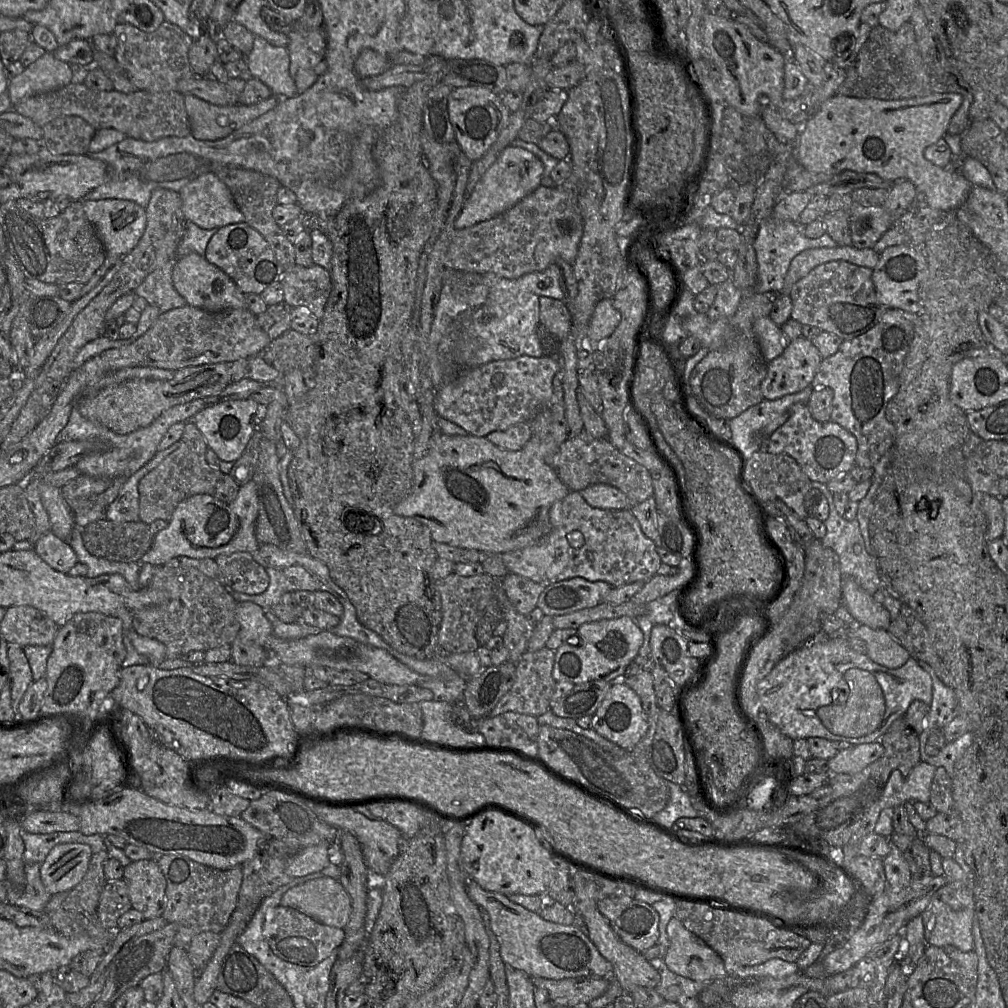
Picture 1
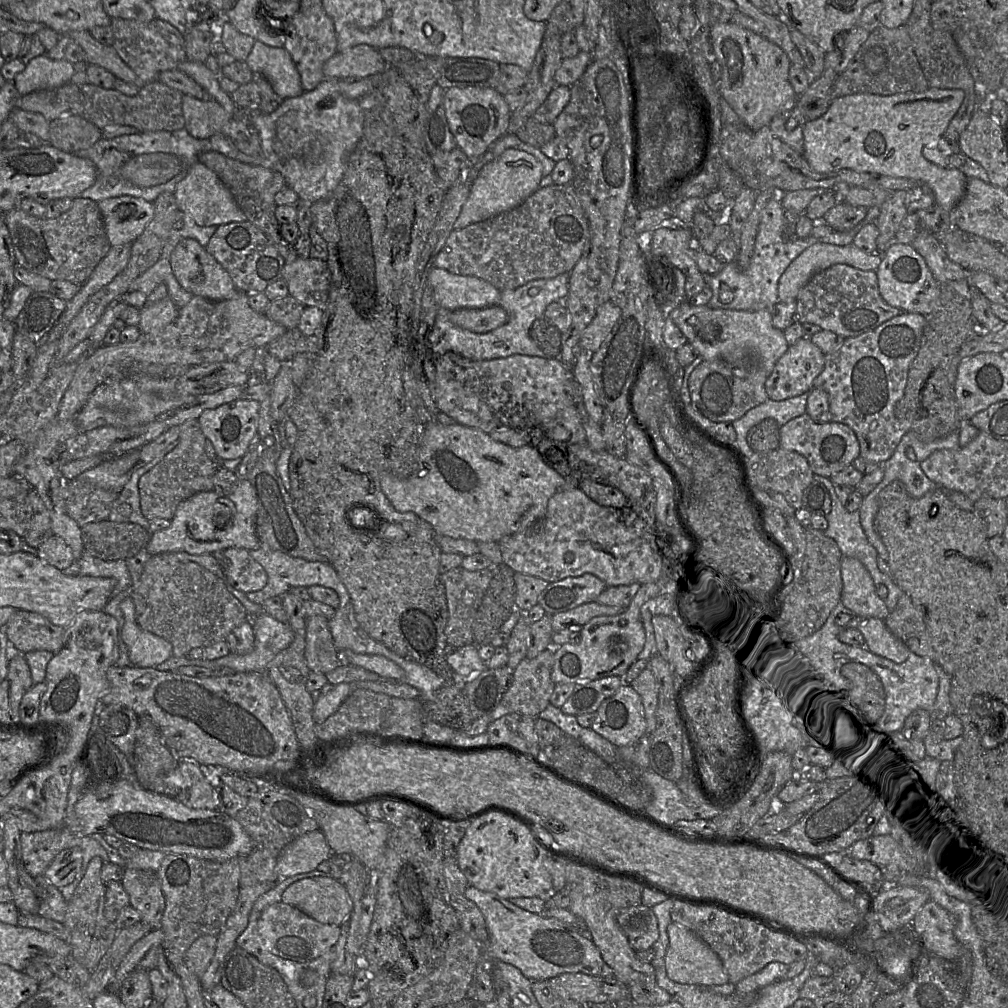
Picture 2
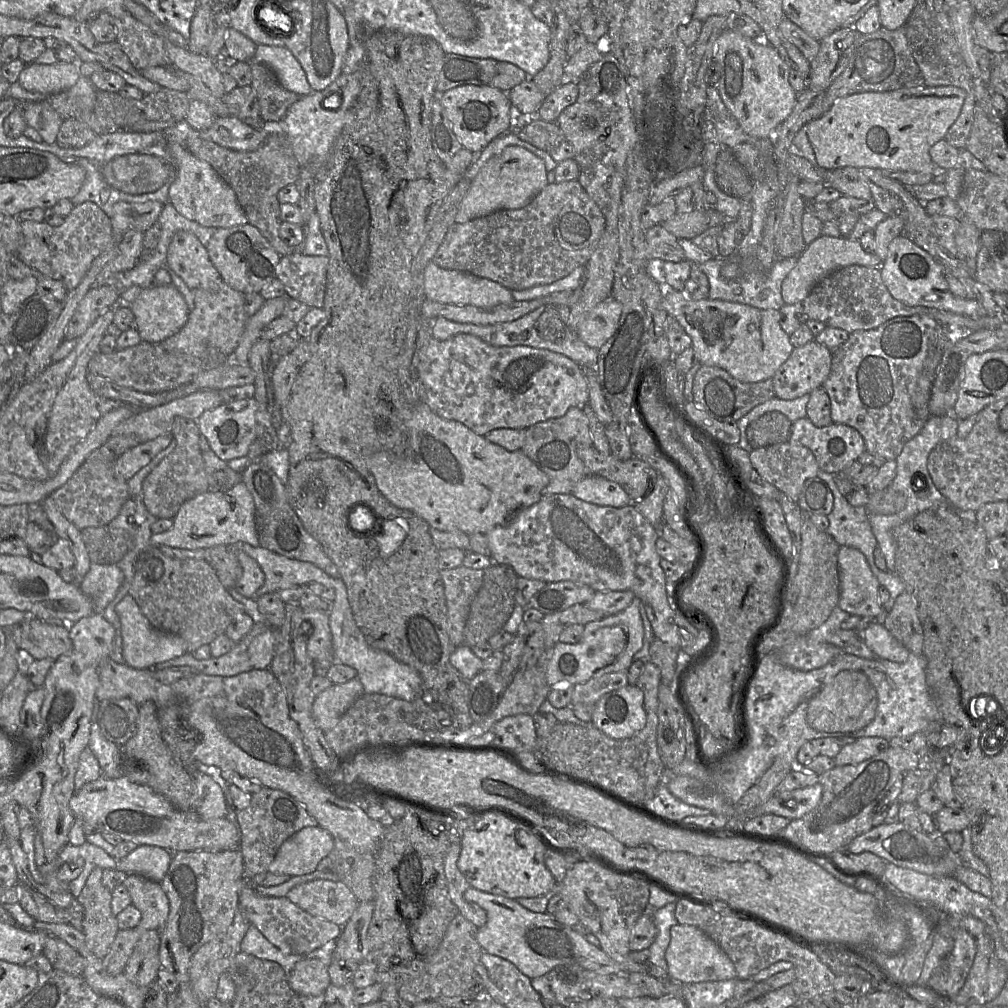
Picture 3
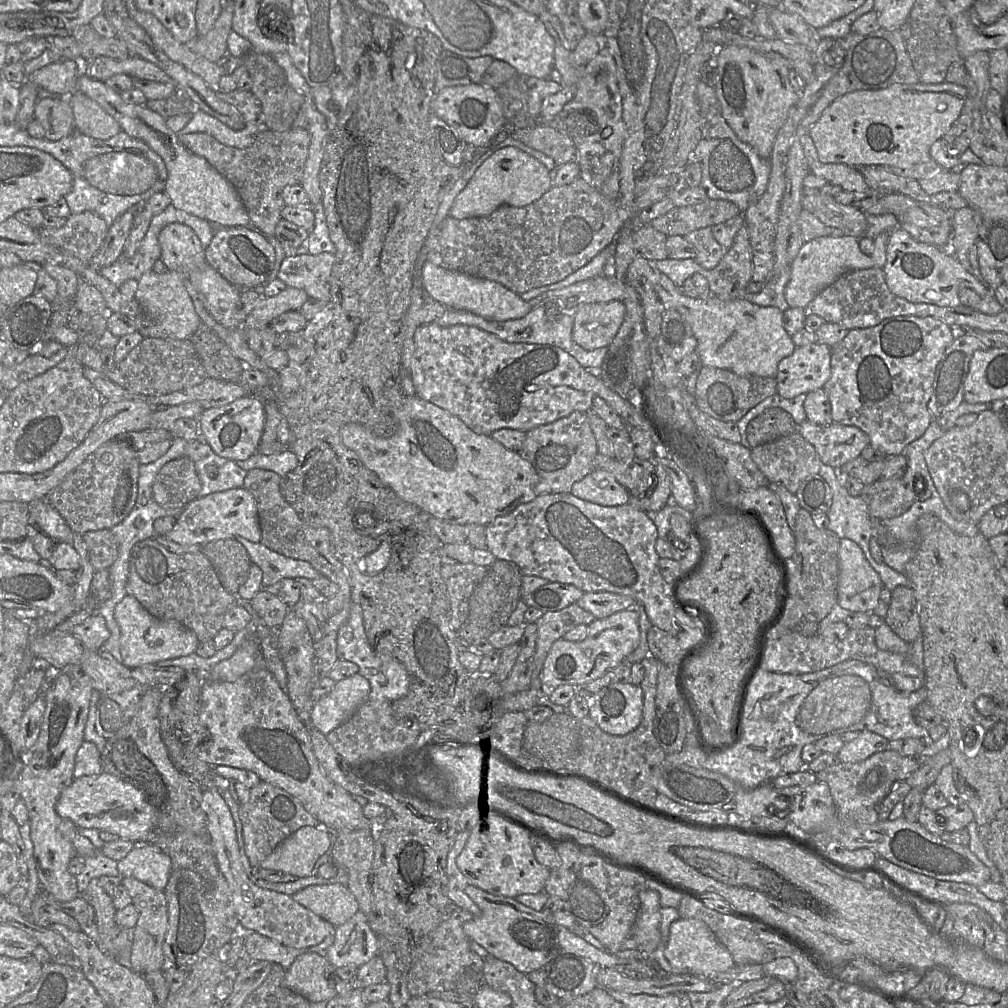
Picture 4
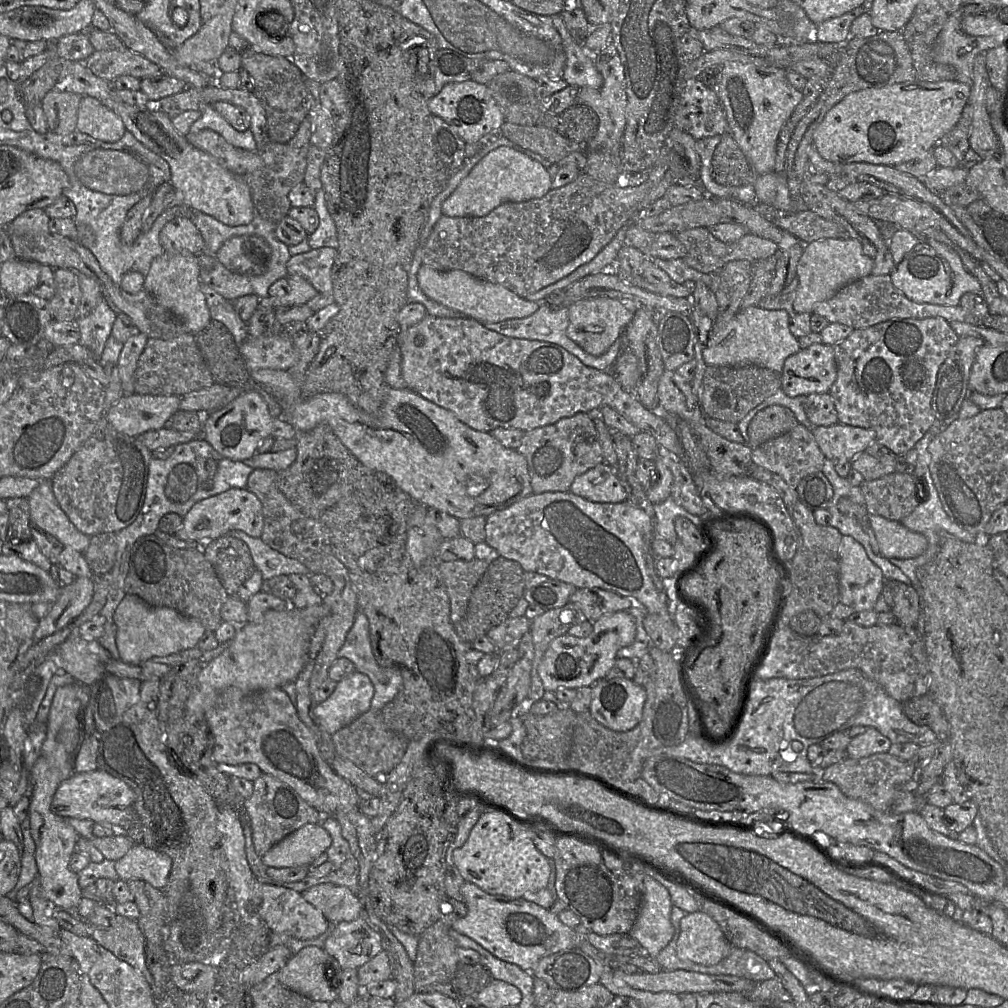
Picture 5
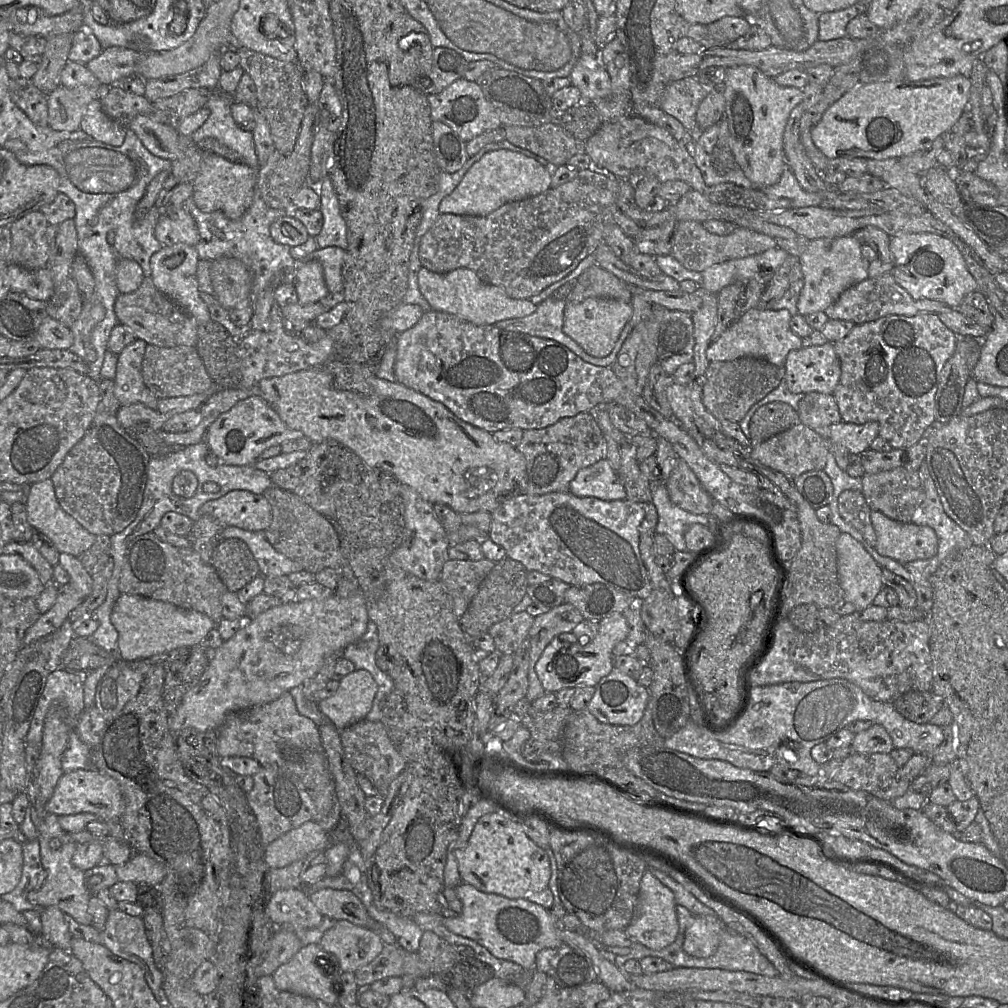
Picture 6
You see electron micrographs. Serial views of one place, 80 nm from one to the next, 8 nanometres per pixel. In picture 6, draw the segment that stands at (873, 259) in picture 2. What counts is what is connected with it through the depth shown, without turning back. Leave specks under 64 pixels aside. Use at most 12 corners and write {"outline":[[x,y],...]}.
{"outline":[[855,235],[811,240],[799,256],[800,315],[824,312],[869,278]]}

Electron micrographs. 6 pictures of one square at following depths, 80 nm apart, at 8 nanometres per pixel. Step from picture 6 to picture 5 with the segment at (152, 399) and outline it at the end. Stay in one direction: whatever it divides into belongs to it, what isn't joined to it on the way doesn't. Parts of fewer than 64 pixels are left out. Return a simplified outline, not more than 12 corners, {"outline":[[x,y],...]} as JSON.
{"outline":[[136,333],[122,344],[116,366],[123,395],[134,394],[134,373],[147,340]]}

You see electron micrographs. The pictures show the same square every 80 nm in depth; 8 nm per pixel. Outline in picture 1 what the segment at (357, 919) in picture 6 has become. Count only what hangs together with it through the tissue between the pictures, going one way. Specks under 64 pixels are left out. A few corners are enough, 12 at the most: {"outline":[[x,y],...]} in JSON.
{"outline":[[339,880],[290,888],[280,905],[342,929],[351,913]]}

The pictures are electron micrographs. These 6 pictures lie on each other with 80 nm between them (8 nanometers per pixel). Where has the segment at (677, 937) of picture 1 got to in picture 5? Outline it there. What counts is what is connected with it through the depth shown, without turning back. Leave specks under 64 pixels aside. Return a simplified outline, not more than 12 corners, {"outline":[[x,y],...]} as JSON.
{"outline":[[706,913],[682,918],[681,960],[715,965],[731,947]]}

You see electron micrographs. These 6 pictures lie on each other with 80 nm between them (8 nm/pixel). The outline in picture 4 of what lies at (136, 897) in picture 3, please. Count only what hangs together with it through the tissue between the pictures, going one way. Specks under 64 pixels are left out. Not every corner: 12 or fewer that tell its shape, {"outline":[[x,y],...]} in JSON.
{"outline":[[123,878],[139,913],[130,968],[164,970],[168,929],[164,892]]}

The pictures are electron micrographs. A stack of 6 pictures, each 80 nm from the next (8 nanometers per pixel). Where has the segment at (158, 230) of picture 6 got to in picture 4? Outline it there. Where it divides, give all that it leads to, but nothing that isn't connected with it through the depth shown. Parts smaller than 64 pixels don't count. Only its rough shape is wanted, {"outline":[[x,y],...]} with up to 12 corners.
{"outline":[[185,224],[160,231],[160,260],[187,277],[209,266],[204,246]]}

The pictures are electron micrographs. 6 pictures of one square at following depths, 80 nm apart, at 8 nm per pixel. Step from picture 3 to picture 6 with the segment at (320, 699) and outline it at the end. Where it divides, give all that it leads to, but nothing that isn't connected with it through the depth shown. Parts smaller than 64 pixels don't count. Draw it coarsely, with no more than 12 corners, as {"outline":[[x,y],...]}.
{"outline":[[366,670],[340,680],[318,708],[340,731],[366,718],[377,684]]}

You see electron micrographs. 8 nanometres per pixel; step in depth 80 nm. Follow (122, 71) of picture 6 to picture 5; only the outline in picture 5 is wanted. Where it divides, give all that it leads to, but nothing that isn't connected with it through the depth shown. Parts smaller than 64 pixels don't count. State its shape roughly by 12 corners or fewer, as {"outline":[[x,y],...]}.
{"outline":[[127,48],[94,51],[84,64],[109,83],[163,74]]}

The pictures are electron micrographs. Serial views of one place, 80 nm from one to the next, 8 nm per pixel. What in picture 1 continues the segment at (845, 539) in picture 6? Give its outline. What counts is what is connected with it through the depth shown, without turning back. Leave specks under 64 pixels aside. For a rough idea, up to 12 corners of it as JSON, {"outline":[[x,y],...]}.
{"outline":[[842,577],[842,605],[855,621],[887,630],[891,618],[852,577]]}

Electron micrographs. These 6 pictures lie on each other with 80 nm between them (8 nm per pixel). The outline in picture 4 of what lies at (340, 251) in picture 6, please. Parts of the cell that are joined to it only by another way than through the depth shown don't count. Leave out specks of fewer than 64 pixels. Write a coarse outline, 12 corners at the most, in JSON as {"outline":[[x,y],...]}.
{"outline":[[288,255],[277,278],[309,298],[331,300],[335,255]]}

